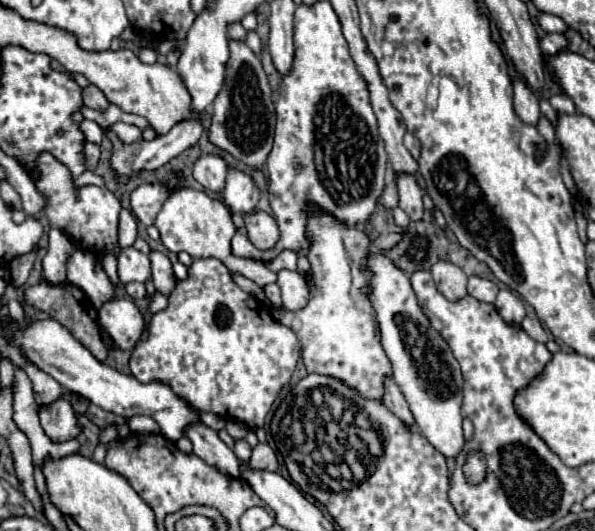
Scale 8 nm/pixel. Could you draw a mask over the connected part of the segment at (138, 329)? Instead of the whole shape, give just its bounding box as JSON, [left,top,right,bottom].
[99,299,145,349]

